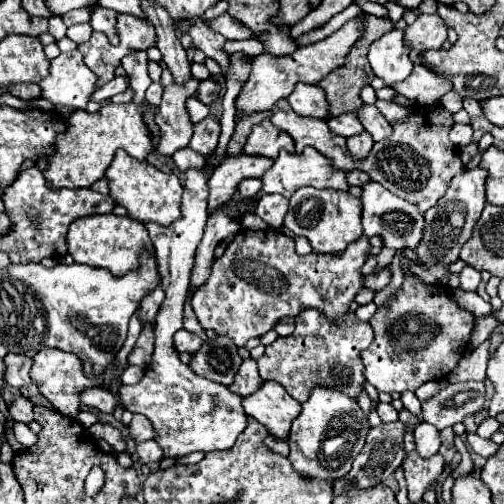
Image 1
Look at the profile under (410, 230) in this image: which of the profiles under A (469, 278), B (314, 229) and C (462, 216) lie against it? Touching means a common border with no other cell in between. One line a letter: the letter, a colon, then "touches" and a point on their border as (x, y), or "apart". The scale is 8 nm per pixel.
A: apart
B: touches (361, 215)
C: touches (423, 232)

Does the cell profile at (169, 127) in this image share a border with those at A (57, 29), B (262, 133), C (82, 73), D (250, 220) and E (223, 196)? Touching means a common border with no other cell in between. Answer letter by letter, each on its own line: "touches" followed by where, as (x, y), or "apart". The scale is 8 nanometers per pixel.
A: apart
B: apart
C: apart
D: apart
E: apart

